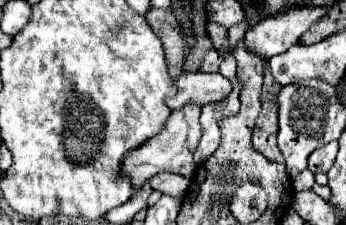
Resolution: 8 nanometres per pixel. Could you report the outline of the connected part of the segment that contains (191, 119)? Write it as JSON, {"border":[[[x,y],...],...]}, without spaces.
{"border":[[[187,103],[185,107],[177,109],[171,113],[169,121],[165,123],[165,129],[155,135],[153,139],[149,139],[147,143],[143,143],[139,149],[131,151],[125,159],[123,159],[123,171],[131,177],[135,191],[153,175],[161,173],[161,171],[169,171],[169,173],[179,173],[185,177],[193,177],[195,175],[195,161],[193,161],[193,153],[197,149],[199,139],[203,137],[203,127],[199,123],[201,117],[201,105],[197,103]]]}

